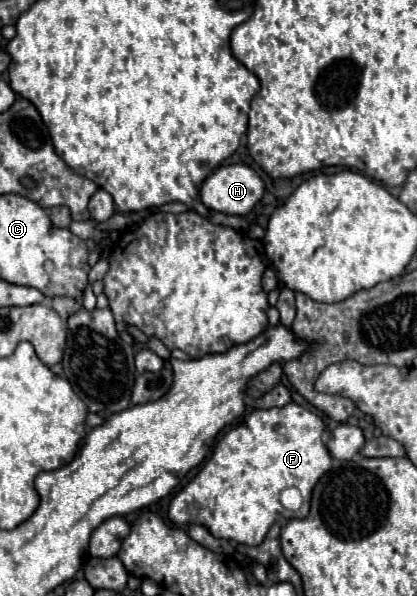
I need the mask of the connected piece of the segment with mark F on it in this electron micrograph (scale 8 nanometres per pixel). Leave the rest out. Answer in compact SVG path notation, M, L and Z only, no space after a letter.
M295 402L285 404L285 408L253 410L249 416L245 416L245 420L239 426L231 428L217 442L213 456L205 462L205 466L199 470L199 474L179 494L173 496L173 500L169 504L169 520L177 526L205 524L205 528L209 528L209 532L213 532L213 536L225 538L225 540L235 540L239 544L247 544L247 546L261 544L265 534L269 532L269 528L277 522L277 518L291 516L279 502L279 494L283 488L289 488L289 486L299 488L299 492L303 496L303 510L301 510L301 514L295 512L295 516L303 518L307 514L305 510L309 510L313 486L331 468L331 456L329 456L325 444L321 442L323 430L325 430L325 426L323 426L321 418Z

